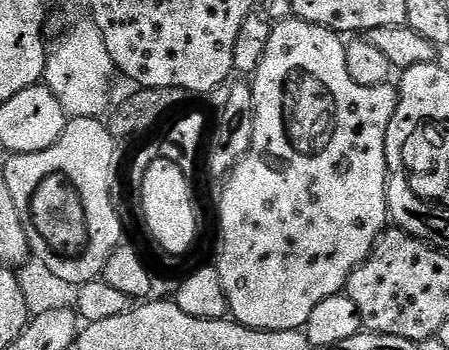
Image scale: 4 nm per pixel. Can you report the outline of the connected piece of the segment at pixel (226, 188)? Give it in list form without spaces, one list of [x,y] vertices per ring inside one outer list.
[[[297,17],[283,18],[271,26],[268,47],[264,49],[264,57],[254,71],[252,86],[256,101],[256,129],[252,129],[252,145],[245,157],[225,176],[223,183],[226,184],[223,185],[222,196],[218,199],[218,276],[220,285],[224,285],[226,290],[233,322],[257,331],[302,331],[308,317],[312,317],[312,309],[316,309],[320,301],[345,292],[350,274],[369,257],[374,242],[387,230],[386,138],[388,125],[396,113],[398,89],[389,82],[375,87],[356,85],[356,81],[348,77],[346,43],[343,36],[339,32],[316,25],[309,19]]]

